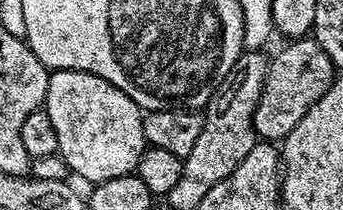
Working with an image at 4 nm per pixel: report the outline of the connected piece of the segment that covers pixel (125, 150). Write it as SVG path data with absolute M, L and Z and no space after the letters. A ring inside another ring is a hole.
M61 68L53 71L48 77L43 109L50 114L50 122L54 125L54 131L58 133L58 155L64 159L73 177L81 176L82 179L89 180L89 185L95 186L110 178L135 173L146 147L145 113L130 97L122 94L122 90L89 72Z

